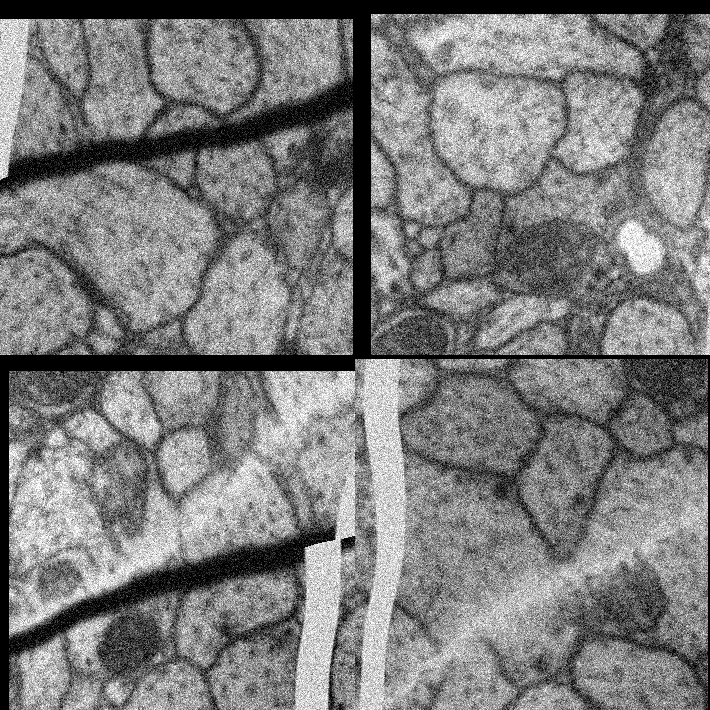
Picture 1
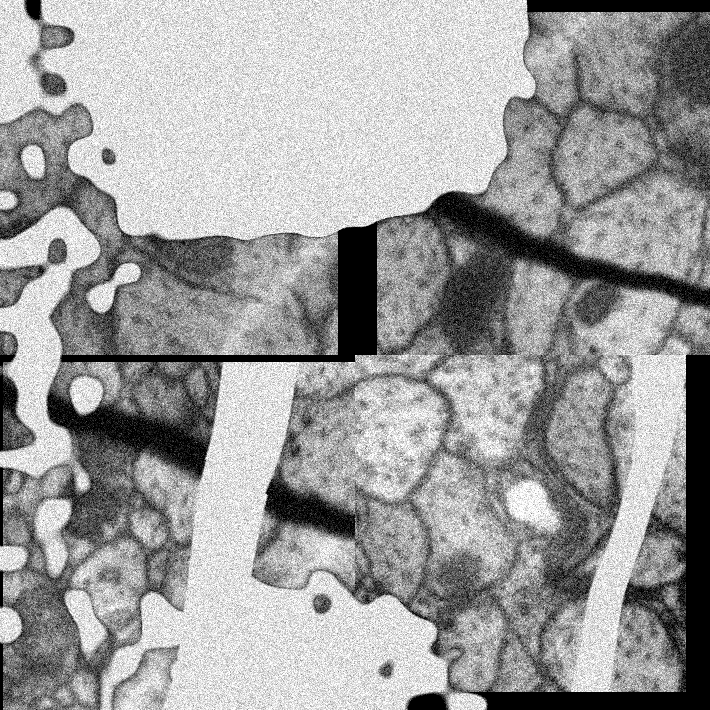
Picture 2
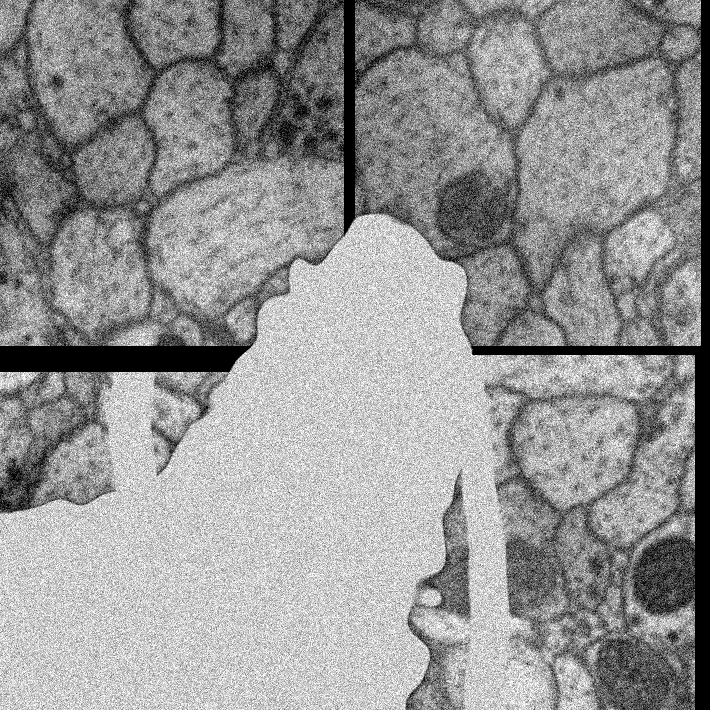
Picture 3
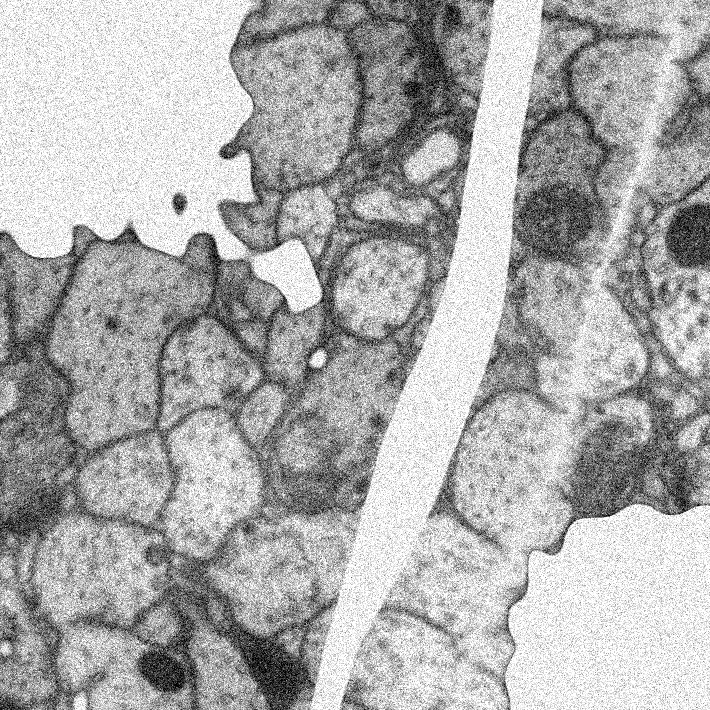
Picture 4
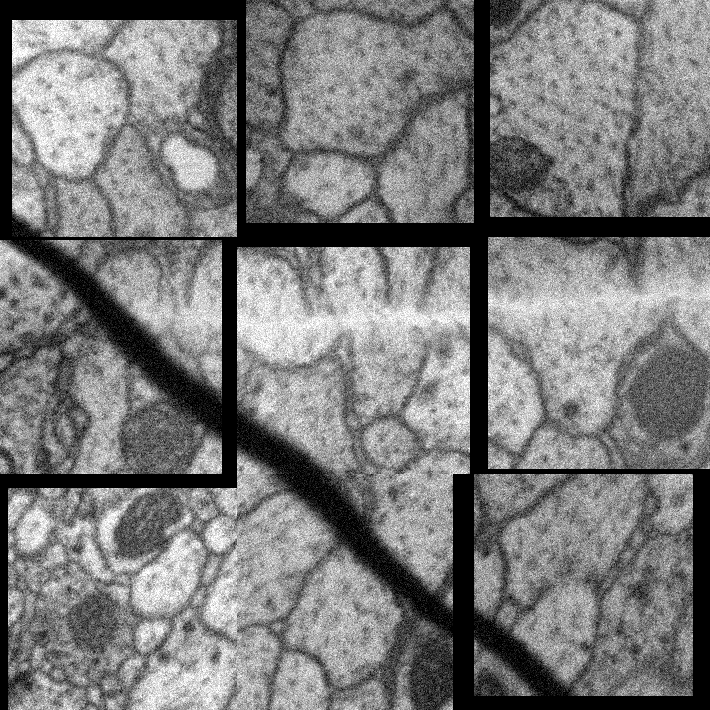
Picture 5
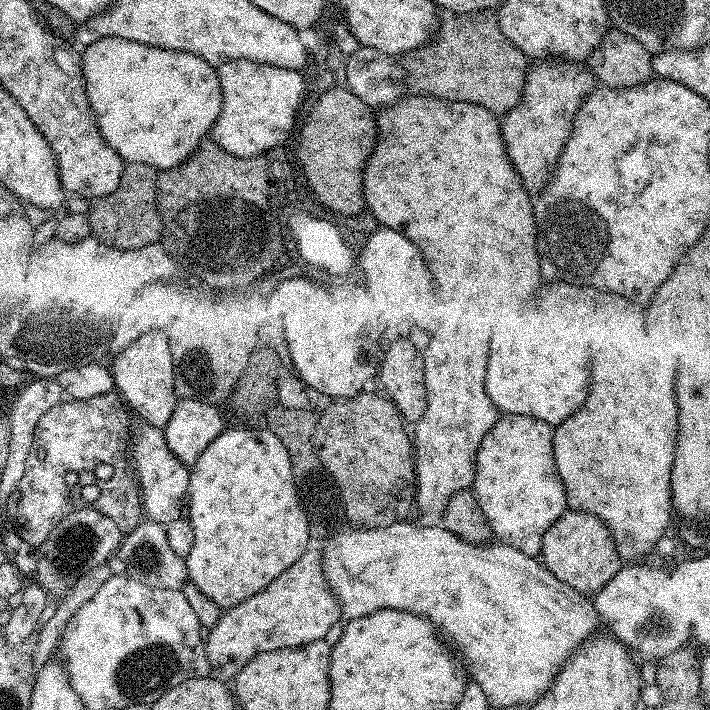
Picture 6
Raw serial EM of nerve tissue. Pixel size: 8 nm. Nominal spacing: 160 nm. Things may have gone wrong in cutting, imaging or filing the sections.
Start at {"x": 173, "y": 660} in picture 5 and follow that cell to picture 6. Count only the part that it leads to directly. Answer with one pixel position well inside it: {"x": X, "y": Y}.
{"x": 300, "y": 608}

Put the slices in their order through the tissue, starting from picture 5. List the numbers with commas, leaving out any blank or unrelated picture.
5, 2, 4, 3, 1, 6

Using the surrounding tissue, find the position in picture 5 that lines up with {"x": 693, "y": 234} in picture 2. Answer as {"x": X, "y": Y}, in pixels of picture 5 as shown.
{"x": 611, "y": 564}

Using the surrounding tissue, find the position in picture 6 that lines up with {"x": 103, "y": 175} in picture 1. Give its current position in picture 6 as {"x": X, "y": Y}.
{"x": 453, "y": 549}

